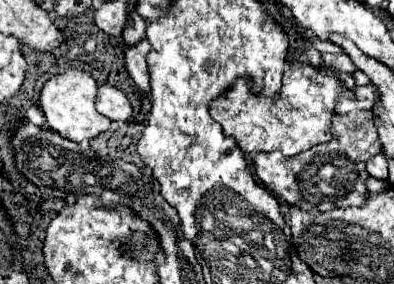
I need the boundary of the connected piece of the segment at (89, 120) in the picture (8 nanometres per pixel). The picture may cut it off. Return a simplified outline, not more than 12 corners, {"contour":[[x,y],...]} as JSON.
{"contour":[[67,70],[43,86],[47,126],[71,142],[111,120],[95,110],[97,82]]}

